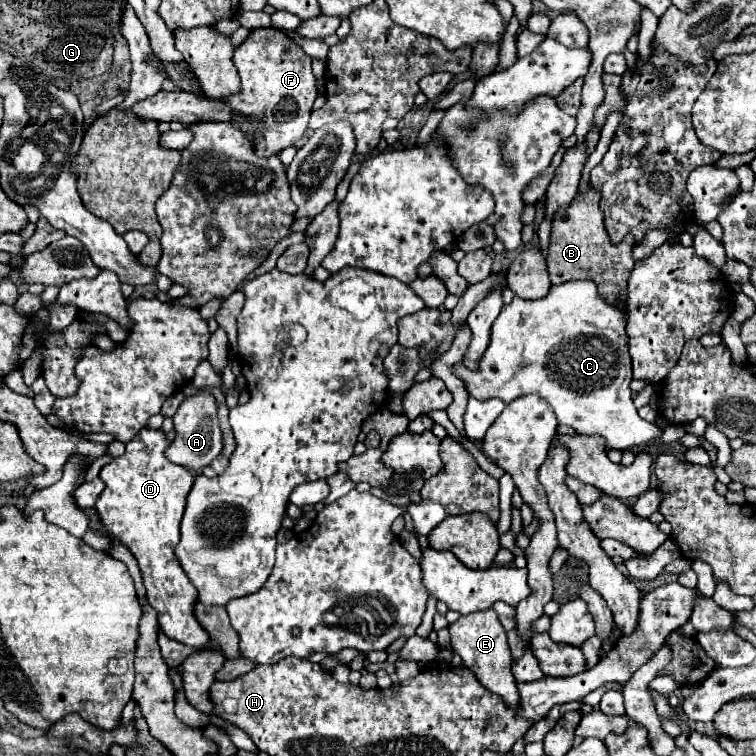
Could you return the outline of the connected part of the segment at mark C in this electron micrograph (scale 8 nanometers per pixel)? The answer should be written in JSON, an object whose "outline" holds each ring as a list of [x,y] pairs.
{"outline":[[[570,280],[560,286],[552,286],[548,296],[540,300],[514,298],[508,306],[502,306],[502,312],[494,320],[490,344],[478,360],[478,368],[470,370],[464,366],[464,360],[460,360],[452,366],[452,370],[460,380],[464,380],[470,396],[478,400],[496,396],[508,404],[518,396],[538,394],[550,404],[560,424],[572,426],[580,434],[600,434],[606,438],[608,448],[626,450],[634,446],[650,446],[662,436],[662,430],[654,422],[640,418],[632,402],[632,364],[624,316],[618,308],[598,296],[596,284],[590,280]]]}

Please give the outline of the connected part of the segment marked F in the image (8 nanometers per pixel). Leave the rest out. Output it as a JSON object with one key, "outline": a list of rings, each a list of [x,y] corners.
{"outline":[[[256,28],[234,50],[234,66],[242,78],[242,90],[228,104],[238,114],[264,118],[262,138],[252,138],[256,154],[272,156],[288,146],[294,146],[306,132],[312,104],[318,96],[316,78],[312,74],[312,58],[302,52],[286,34],[276,28]]]}

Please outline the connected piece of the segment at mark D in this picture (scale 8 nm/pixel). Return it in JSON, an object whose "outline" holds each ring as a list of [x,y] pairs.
{"outline":[[[144,428],[136,440],[138,442],[132,440],[126,444],[124,456],[114,458],[100,470],[100,480],[106,488],[94,508],[104,530],[116,536],[134,554],[146,586],[146,600],[158,612],[162,632],[176,642],[204,646],[210,636],[192,614],[198,594],[174,556],[174,546],[180,540],[180,520],[186,496],[198,474],[164,456],[166,448],[172,444],[164,430]]]}

